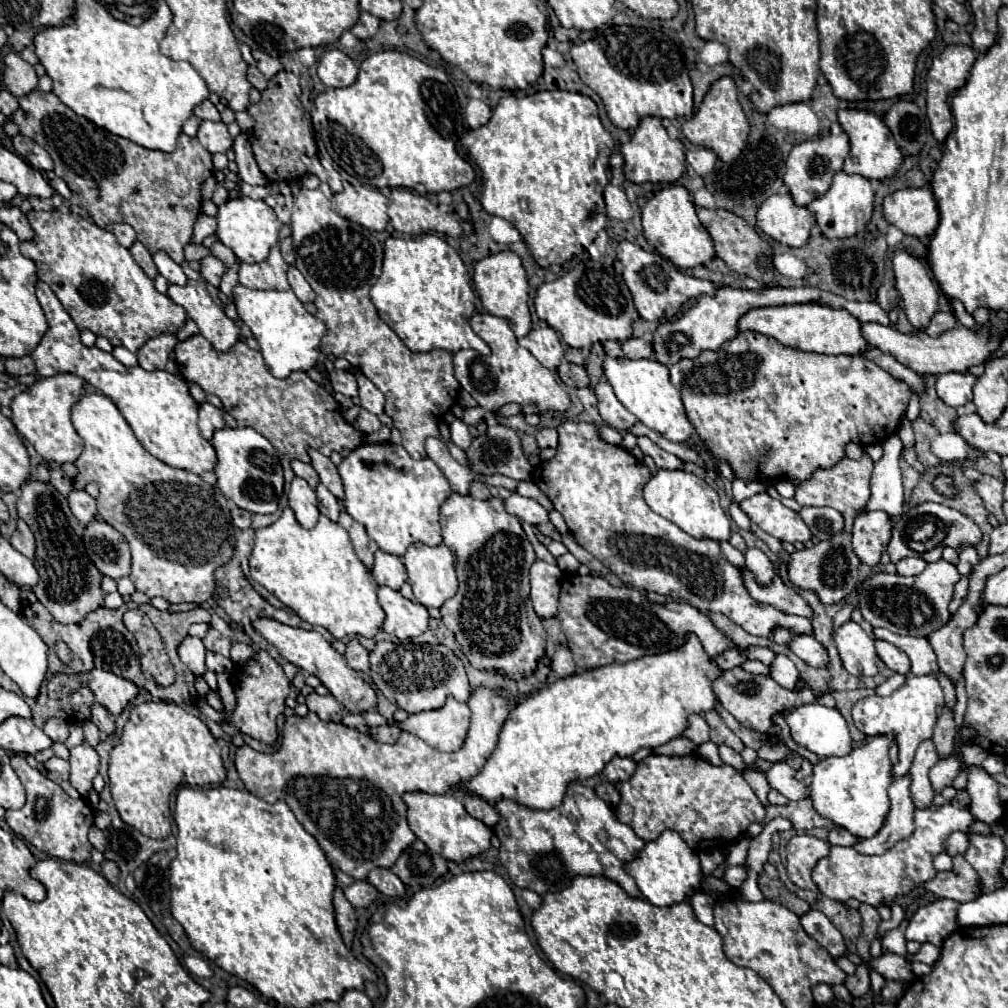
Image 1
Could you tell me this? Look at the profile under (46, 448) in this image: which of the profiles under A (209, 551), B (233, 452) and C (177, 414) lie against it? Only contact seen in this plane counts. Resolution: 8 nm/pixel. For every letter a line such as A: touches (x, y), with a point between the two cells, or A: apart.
A: touches (76, 429)
B: apart
C: touches (63, 371)

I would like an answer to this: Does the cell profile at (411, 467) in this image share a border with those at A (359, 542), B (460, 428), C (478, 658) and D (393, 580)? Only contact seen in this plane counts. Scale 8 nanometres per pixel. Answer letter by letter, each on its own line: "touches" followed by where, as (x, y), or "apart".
A: touches (362, 525)
B: apart
C: touches (439, 517)
D: touches (389, 553)

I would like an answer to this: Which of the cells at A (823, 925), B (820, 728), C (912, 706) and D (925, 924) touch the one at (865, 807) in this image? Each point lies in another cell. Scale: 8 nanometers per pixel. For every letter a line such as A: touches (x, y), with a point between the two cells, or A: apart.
A: apart
B: touches (841, 755)
C: touches (887, 733)
D: apart

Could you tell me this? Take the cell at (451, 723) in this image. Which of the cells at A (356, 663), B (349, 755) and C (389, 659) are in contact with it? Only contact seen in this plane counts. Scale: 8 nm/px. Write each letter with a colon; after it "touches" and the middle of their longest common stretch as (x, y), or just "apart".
A: apart
B: touches (436, 747)
C: touches (440, 707)

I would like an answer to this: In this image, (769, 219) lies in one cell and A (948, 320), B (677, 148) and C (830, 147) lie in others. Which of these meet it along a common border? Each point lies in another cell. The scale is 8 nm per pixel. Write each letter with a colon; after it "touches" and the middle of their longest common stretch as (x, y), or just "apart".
A: apart
B: apart
C: touches (794, 201)

